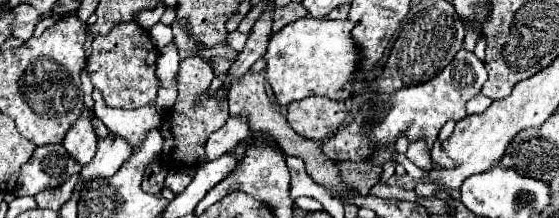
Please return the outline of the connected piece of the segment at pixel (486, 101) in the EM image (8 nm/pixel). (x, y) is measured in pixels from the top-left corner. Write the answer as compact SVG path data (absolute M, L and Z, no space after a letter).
M477 94L475 98L471 98L471 102L467 104L467 112L473 114L473 112L485 112L489 106L491 106L491 98L483 96L483 94Z

